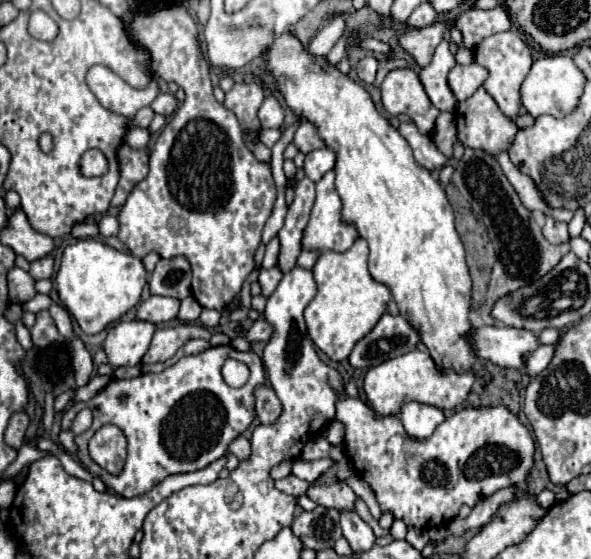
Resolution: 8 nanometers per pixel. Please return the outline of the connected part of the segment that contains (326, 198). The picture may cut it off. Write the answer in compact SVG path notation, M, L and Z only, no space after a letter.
M334 170L316 184L316 204L304 230L302 246L308 250L348 250L358 238L356 226L342 220L342 200L334 190Z

